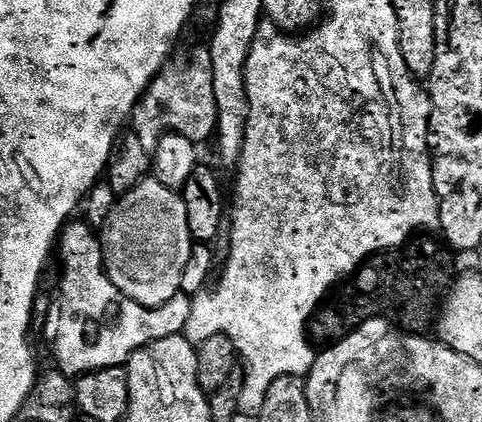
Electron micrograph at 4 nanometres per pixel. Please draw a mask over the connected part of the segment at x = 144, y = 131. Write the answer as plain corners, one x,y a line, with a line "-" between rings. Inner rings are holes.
204,45
197,46
190,58
179,54
170,57
133,110
132,133
139,136
143,148
149,151
154,150
164,134
187,136
187,140
204,144
217,132
215,84
211,76
211,56
208,49

